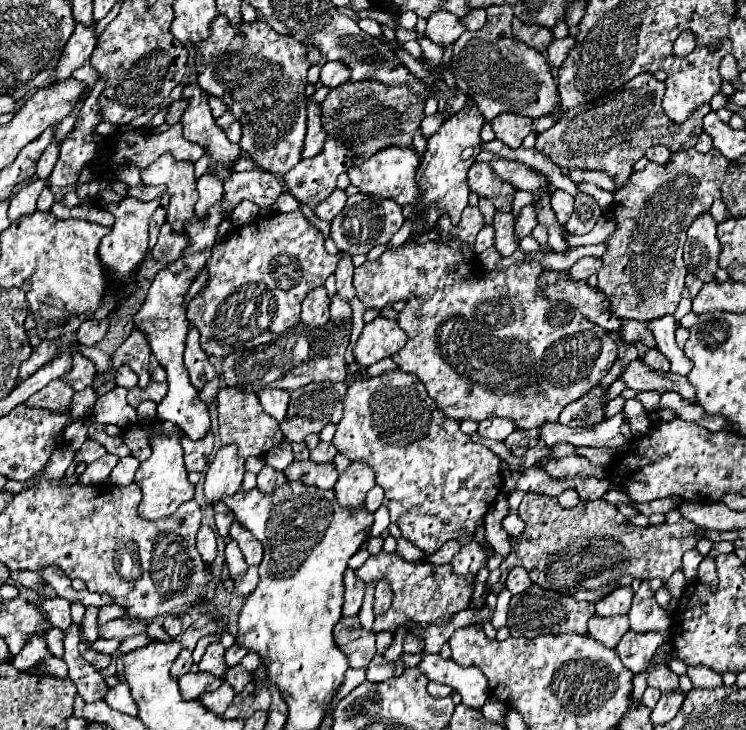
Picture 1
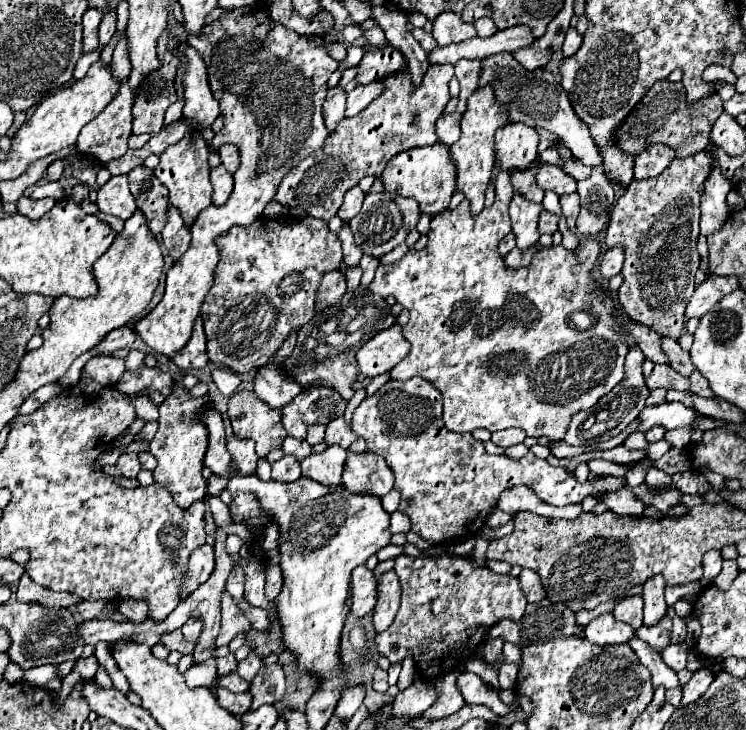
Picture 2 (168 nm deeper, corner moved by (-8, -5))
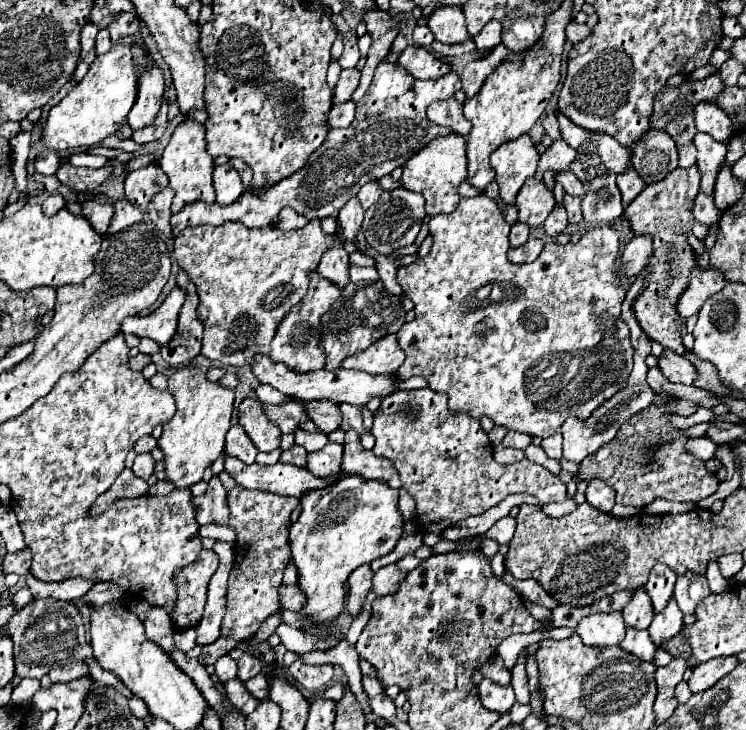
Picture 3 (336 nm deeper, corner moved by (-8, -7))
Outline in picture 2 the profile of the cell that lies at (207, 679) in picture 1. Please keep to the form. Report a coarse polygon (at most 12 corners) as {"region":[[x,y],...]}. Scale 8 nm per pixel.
{"region":[[236,673],[216,679],[216,689],[230,689],[232,693],[248,691],[250,683]]}

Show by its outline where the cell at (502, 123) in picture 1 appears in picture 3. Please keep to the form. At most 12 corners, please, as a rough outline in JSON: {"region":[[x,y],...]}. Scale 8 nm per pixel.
{"region":[[530,135],[500,145],[490,165],[500,195],[514,205],[536,173],[538,151]]}

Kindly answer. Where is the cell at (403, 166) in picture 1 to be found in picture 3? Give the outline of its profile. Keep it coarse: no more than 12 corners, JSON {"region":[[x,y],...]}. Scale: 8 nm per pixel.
{"region":[[466,137],[434,139],[404,165],[426,213],[452,213],[468,177]]}

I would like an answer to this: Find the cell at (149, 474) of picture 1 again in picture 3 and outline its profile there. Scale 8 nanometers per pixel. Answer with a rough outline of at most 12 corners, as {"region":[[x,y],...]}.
{"region":[[198,367],[168,377],[176,415],[158,447],[190,487],[224,451],[234,389]]}

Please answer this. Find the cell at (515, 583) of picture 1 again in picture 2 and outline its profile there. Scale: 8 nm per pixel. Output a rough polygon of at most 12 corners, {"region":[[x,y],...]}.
{"region":[[522,569],[520,585],[530,603],[546,597],[540,577]]}

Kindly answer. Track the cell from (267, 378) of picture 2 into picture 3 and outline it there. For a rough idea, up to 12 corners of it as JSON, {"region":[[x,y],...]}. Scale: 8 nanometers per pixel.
{"region":[[310,275],[284,315],[270,357],[294,371],[324,367],[320,317],[342,289]]}

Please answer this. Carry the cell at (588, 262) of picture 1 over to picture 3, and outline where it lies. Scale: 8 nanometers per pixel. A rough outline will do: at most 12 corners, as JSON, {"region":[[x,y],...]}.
{"region":[[636,235],[622,251],[622,273],[636,277],[654,251],[650,235]]}

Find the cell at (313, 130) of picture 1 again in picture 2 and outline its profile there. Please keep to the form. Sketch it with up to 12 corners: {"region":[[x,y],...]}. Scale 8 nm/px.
{"region":[[344,89],[328,91],[322,109],[330,135],[344,119]]}

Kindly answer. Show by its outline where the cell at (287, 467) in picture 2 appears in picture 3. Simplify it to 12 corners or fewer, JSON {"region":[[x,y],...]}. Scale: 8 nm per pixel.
{"region":[[292,445],[282,453],[282,463],[306,467],[306,451]]}

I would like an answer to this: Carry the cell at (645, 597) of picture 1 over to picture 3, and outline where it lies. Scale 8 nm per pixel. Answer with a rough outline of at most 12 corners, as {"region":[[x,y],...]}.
{"region":[[668,565],[652,567],[646,591],[656,613],[672,597],[676,573]]}

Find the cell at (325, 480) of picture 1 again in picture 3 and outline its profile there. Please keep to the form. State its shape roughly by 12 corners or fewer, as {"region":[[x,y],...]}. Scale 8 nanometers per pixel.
{"region":[[342,445],[308,453],[306,469],[328,477],[340,469]]}

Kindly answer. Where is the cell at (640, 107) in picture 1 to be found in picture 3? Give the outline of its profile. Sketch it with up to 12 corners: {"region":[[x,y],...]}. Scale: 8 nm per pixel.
{"region":[[720,71],[702,81],[666,85],[650,127],[678,145],[680,167],[696,165],[694,107],[716,101]]}

